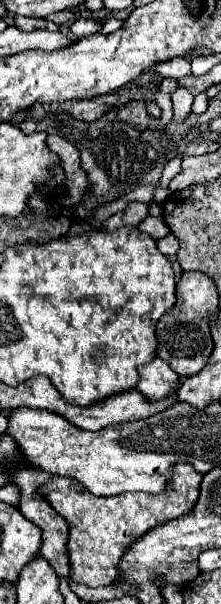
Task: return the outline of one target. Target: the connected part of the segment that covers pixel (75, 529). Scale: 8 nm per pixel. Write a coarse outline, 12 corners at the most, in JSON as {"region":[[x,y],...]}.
{"region":[[203,475],[163,493],[93,497],[67,477],[43,495],[69,525],[71,581],[113,585],[125,549],[189,513]]}

